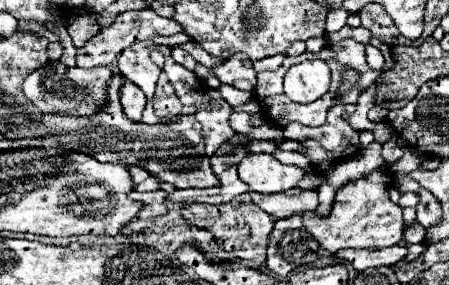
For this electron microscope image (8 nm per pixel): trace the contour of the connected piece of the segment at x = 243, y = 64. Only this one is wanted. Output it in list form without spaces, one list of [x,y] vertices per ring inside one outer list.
[[[241,52],[239,54],[233,54],[231,58],[223,60],[221,64],[209,68],[213,76],[217,76],[223,84],[231,84],[239,90],[247,90],[251,92],[255,88],[255,80],[257,80],[257,74],[253,70],[253,64],[247,56],[243,56]]]

